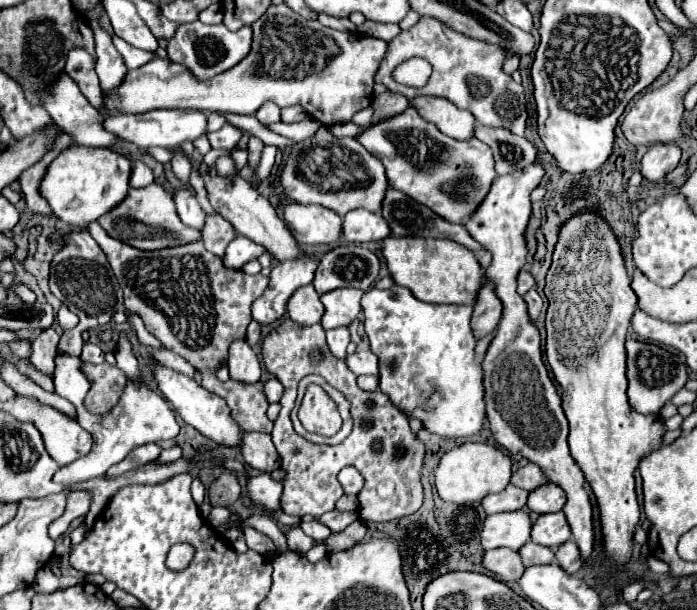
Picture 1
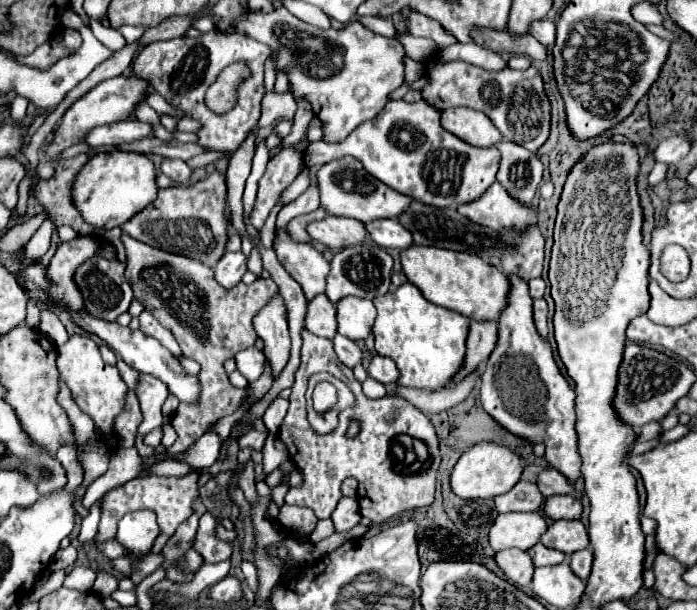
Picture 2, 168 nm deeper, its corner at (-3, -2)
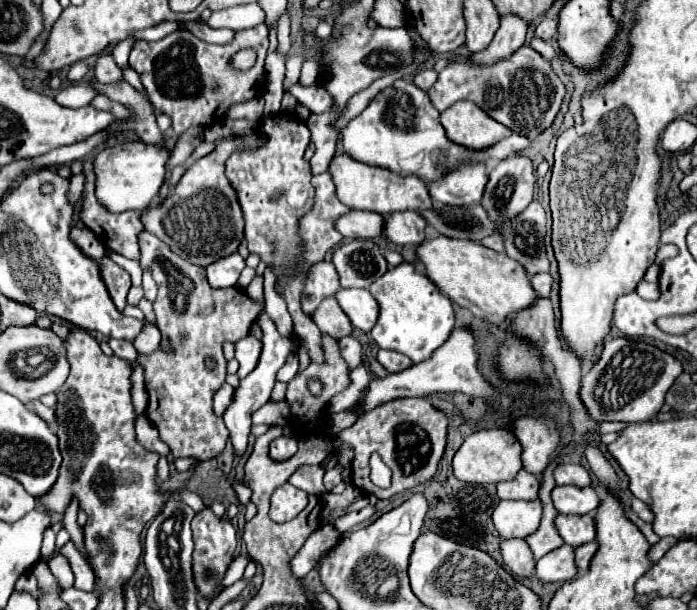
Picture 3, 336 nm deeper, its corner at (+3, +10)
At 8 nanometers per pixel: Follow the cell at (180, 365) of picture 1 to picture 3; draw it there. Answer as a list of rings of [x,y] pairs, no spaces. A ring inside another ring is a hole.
[[[145,270],[145,274],[143,274],[143,298],[149,302],[155,302],[155,294],[157,294],[157,286],[151,278],[151,272]]]

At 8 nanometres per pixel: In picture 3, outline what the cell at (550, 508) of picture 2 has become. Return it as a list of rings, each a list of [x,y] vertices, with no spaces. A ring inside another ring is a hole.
[[[555,486],[551,500],[559,514],[589,514],[599,506],[599,496],[591,486]]]

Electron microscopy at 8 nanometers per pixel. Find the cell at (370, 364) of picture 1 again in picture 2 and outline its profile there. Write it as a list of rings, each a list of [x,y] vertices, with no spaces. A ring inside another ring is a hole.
[[[373,356],[367,372],[371,378],[379,380],[385,386],[395,384],[399,380],[399,368],[395,366],[395,362],[391,358],[385,358],[385,356]]]

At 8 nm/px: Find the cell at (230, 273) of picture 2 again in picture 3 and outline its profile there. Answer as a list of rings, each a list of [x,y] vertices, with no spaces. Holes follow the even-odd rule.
[[[237,252],[233,256],[225,256],[207,266],[209,284],[213,284],[213,288],[235,286],[243,268],[245,268],[245,260]]]

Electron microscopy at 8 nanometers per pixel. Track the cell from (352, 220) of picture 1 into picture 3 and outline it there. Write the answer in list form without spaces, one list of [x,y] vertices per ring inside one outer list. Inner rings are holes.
[[[417,212],[381,214],[385,220],[385,238],[395,244],[421,244],[425,240],[425,220]]]

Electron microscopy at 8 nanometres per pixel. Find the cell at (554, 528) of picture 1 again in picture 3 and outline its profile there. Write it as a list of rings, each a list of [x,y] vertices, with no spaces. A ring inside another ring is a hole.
[[[559,514],[555,520],[555,528],[565,544],[581,546],[585,542],[595,540],[595,522],[591,514],[583,516],[565,516]]]

